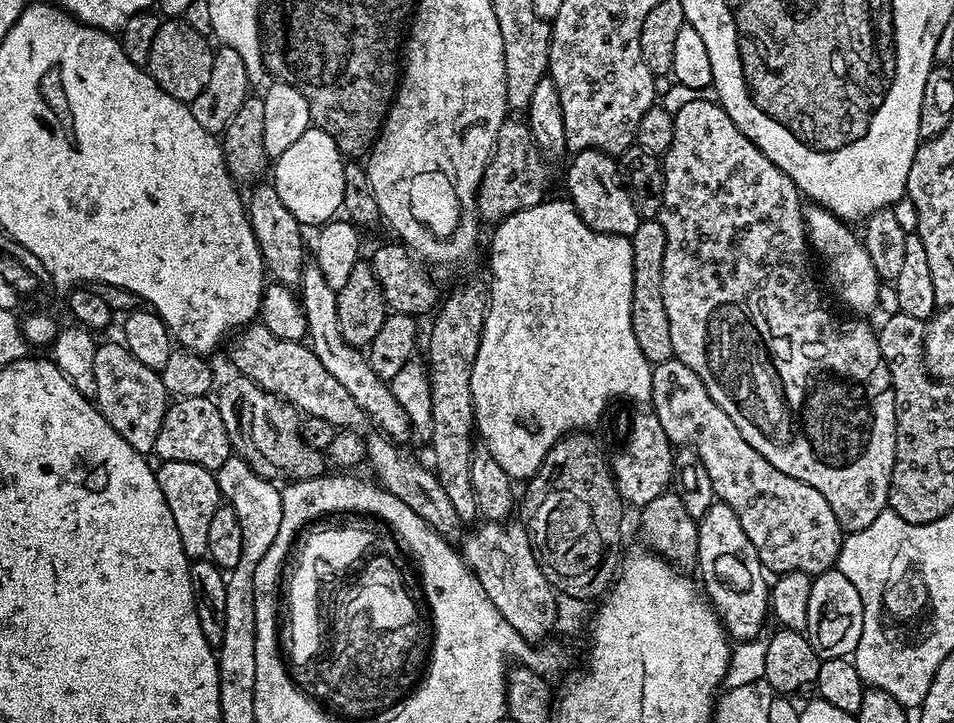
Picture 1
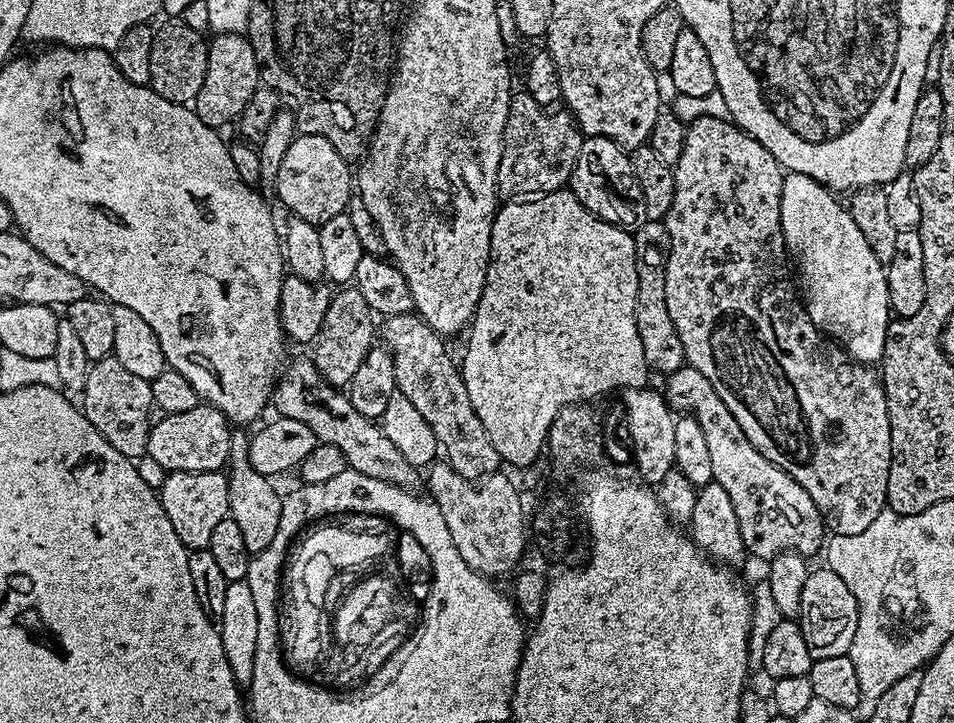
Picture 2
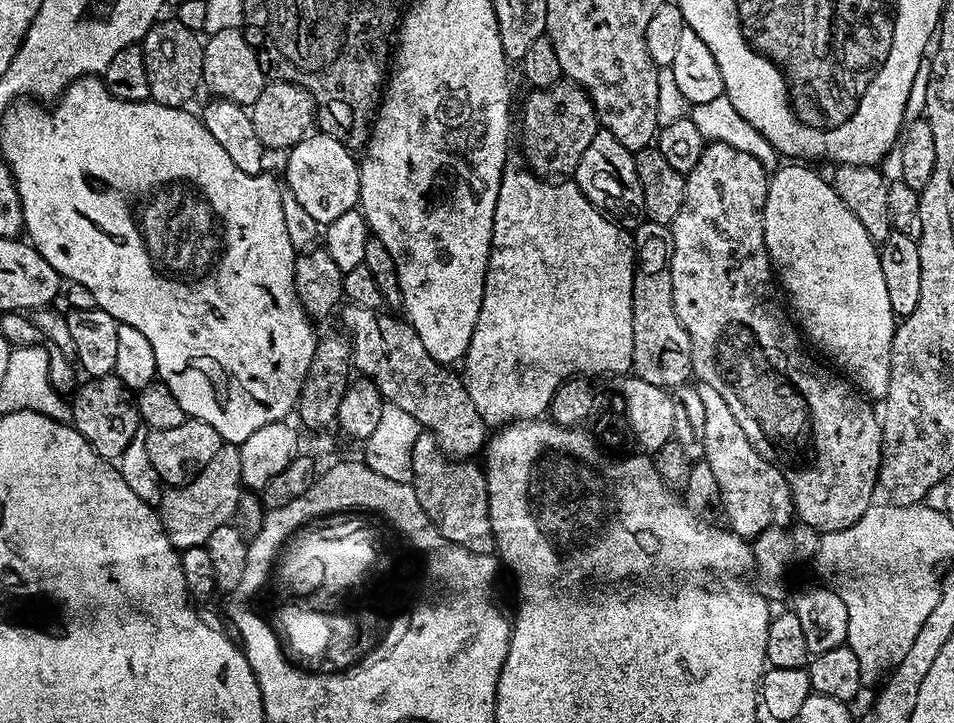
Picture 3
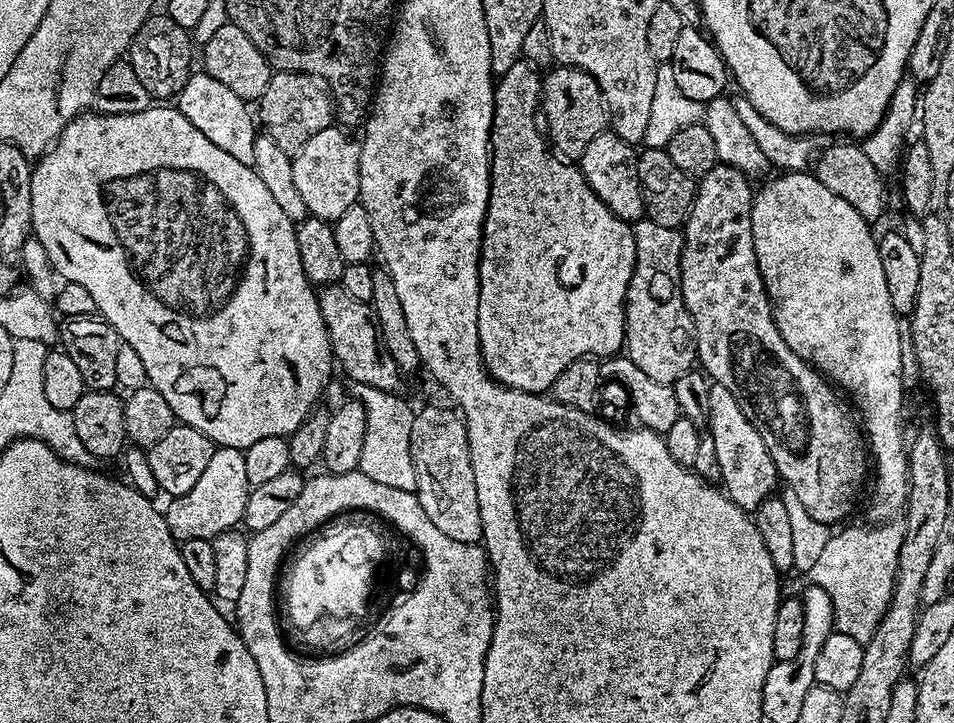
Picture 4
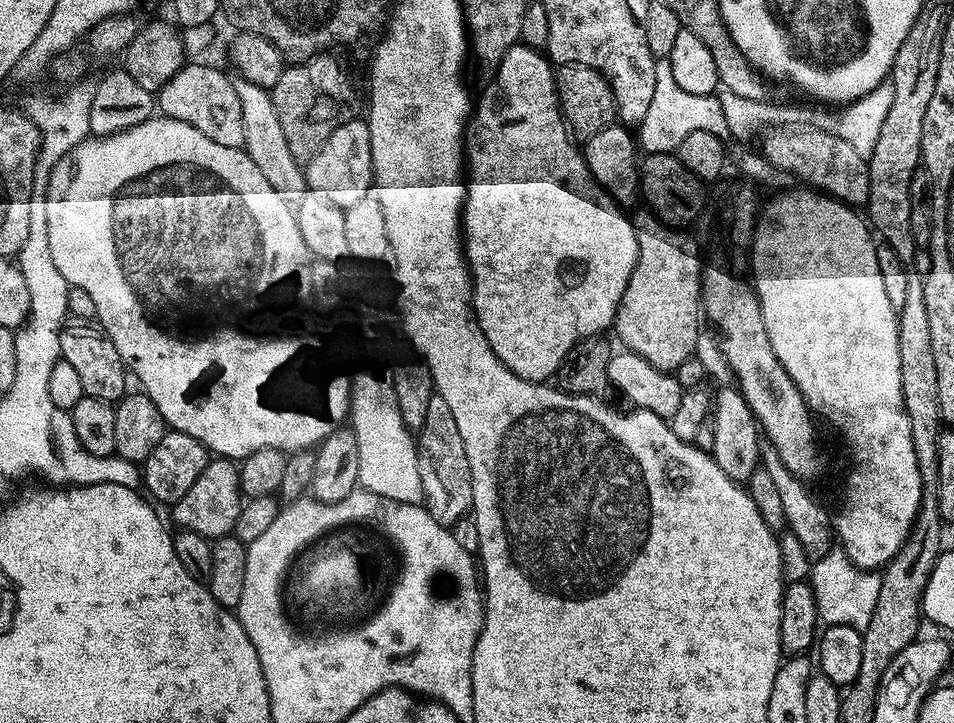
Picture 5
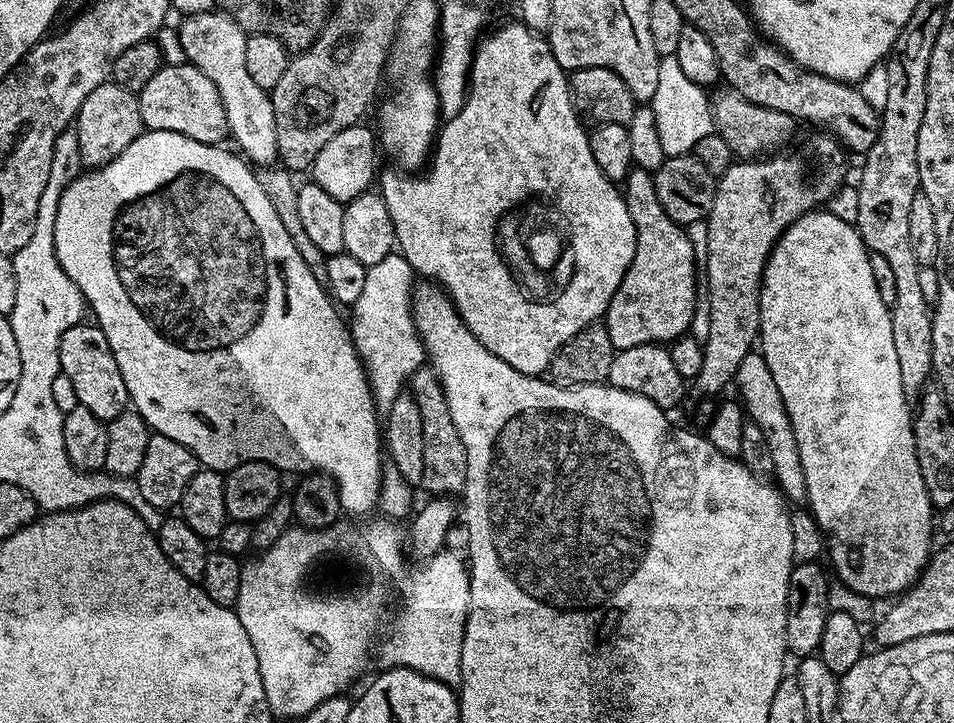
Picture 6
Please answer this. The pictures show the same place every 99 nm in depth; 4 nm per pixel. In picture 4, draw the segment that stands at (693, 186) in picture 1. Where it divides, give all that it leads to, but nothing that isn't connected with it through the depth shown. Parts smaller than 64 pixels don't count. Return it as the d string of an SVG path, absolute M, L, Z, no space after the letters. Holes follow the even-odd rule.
M718 162L710 171L699 177L696 185L696 197L692 203L692 208L688 212L688 219L682 225L684 234L684 249L682 250L682 262L680 263L680 289L684 298L684 305L690 314L690 318L694 322L694 330L696 331L696 354L698 364L701 369L715 383L726 386L726 390L730 390L730 394L734 394L734 398L738 402L738 406L742 406L742 414L746 414L746 418L750 418L752 425L758 430L758 434L762 434L762 442L766 442L766 450L770 450L770 458L774 458L774 466L776 467L776 475L787 486L787 489L798 494L799 501L806 506L806 511L811 517L816 518L818 522L822 522L829 526L836 526L841 523L840 519L851 510L856 504L856 495L860 492L860 487L864 484L864 467L869 467L870 456L866 451L866 436L862 431L861 425L858 423L857 417L851 416L848 413L849 405L839 400L837 389L821 373L817 372L812 365L807 364L802 358L798 358L798 354L794 354L794 350L790 350L790 346L786 346L786 342L782 338L782 334L778 330L778 326L772 317L772 304L768 301L768 294L764 291L764 283L762 282L762 274L758 270L758 262L754 254L754 230L752 229L752 202L754 199L753 181L748 176L744 175L732 165Z

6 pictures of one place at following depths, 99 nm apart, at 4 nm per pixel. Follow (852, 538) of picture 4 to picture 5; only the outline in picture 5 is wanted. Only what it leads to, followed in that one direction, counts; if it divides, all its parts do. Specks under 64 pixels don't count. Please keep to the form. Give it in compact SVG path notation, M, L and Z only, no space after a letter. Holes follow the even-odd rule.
M831 550L811 567L810 583L821 621L825 625L841 624L861 630L870 626L870 618L874 618L874 606L878 606L881 573L859 568L843 550Z

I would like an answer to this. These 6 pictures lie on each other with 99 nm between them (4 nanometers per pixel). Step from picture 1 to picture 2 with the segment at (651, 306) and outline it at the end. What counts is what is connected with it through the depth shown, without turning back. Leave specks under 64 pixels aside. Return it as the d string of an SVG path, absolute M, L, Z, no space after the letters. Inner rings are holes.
M647 220L641 228L635 229L636 273L638 274L638 290L634 306L634 322L638 326L638 338L642 338L642 354L646 354L646 362L653 373L671 374L685 367L682 338L678 338L678 330L674 330L674 322L670 322L670 310L666 307L666 262L668 261L668 243L670 234L663 220Z

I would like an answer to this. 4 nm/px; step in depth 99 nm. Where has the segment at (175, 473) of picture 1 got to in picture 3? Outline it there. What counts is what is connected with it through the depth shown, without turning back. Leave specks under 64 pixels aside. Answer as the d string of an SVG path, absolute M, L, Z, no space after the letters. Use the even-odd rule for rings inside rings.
M224 444L218 454L214 454L206 470L202 470L188 484L173 487L169 491L172 493L158 504L160 520L173 546L183 550L199 544L207 545L210 534L237 515L243 488L240 449L234 444Z

